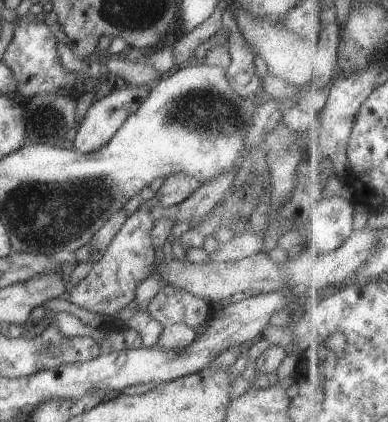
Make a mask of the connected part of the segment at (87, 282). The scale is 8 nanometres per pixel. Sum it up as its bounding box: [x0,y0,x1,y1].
[67,201,155,317]

